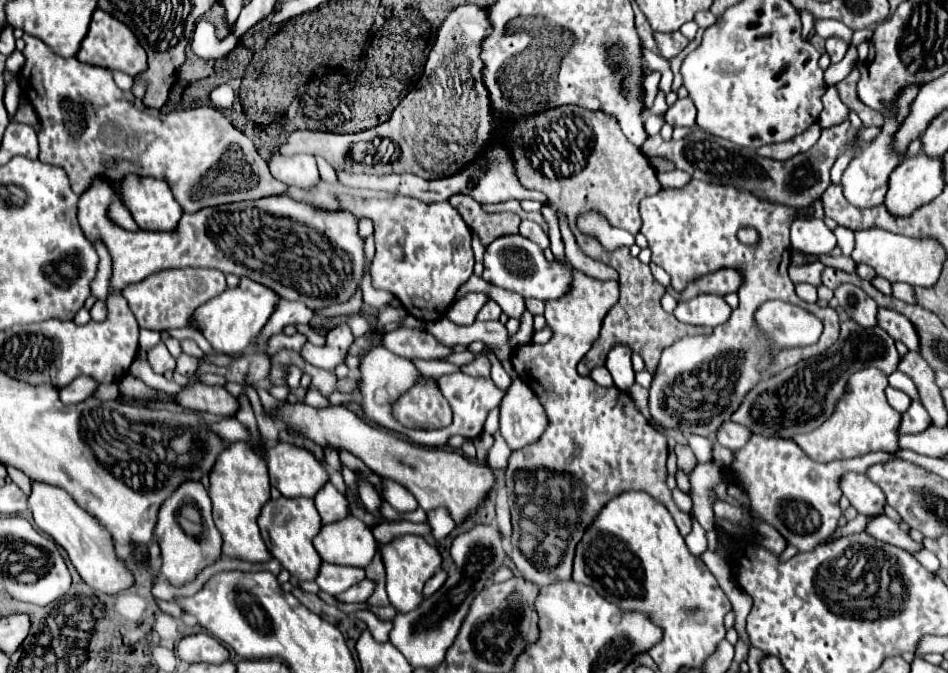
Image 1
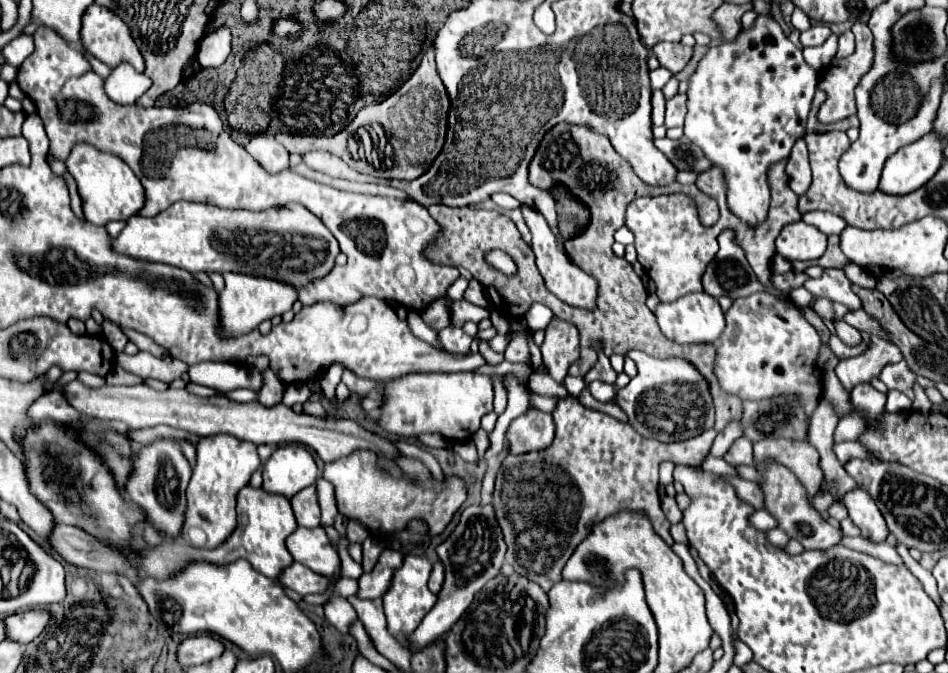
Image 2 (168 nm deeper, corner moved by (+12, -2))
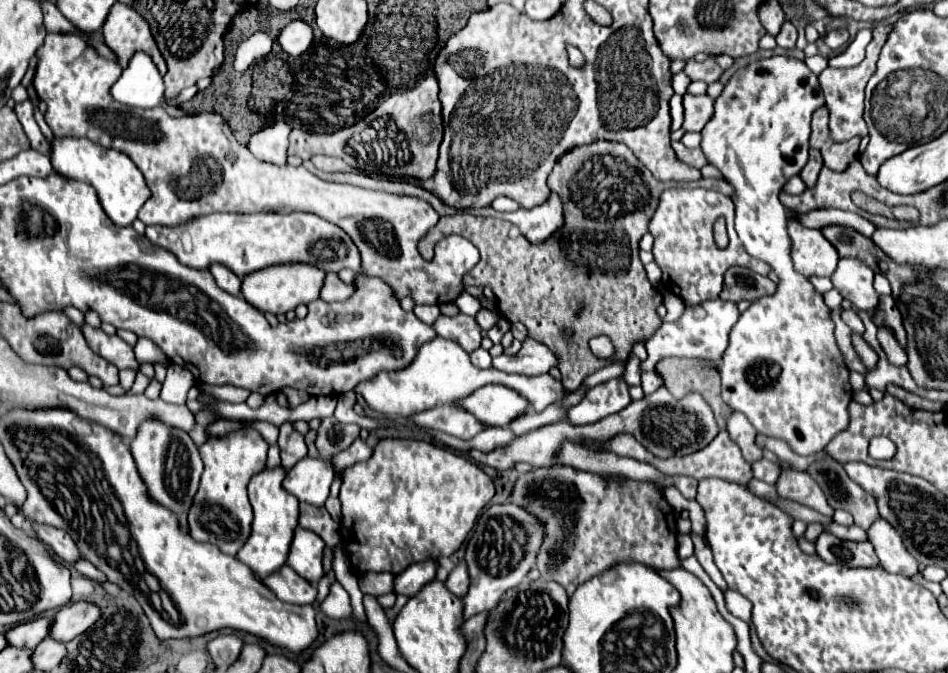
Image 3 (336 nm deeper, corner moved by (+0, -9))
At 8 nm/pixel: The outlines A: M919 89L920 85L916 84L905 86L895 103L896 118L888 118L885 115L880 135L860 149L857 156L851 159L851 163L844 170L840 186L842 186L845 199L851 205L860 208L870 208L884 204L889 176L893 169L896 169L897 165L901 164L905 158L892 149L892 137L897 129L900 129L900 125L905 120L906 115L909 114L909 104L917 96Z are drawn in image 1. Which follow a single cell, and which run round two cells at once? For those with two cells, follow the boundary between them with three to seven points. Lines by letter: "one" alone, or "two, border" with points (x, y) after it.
A: one

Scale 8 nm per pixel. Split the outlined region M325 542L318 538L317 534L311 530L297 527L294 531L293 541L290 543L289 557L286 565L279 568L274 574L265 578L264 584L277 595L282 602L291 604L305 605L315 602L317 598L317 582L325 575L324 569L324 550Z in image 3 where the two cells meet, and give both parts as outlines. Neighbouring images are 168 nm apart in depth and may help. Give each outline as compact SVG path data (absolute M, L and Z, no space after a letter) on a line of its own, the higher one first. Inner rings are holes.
M299 526L294 531L286 565L293 568L296 574L306 578L308 582L317 585L317 582L325 575L325 548L322 538L318 538L317 534L311 530Z
M289 565L279 568L263 581L282 602L313 605L315 598L317 598L316 585L296 574Z

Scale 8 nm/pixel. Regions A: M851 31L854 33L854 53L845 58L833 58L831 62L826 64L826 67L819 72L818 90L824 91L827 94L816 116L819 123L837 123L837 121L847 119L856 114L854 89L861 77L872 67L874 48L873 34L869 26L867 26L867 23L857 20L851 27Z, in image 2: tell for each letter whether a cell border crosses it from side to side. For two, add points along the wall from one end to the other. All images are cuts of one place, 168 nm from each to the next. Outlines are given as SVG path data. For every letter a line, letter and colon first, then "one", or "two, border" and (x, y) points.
A: one

